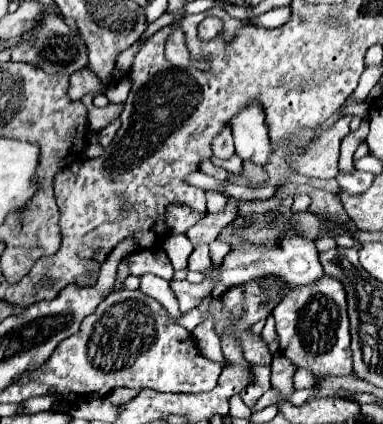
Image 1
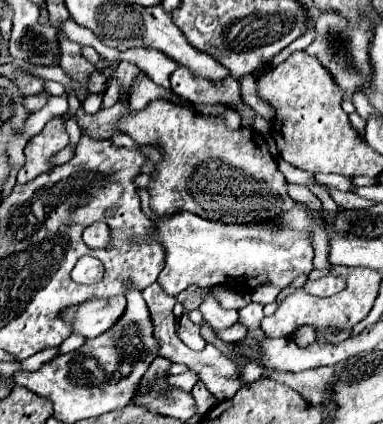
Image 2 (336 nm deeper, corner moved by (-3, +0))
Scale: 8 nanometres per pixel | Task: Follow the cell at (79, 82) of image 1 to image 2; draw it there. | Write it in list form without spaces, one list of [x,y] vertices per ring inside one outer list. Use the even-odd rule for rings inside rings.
[[[40,92],[40,94],[32,94],[32,96],[28,96],[28,98],[24,100],[26,110],[28,110],[28,112],[36,112],[36,110],[40,110],[40,108],[48,102],[48,98],[50,98],[48,92]]]

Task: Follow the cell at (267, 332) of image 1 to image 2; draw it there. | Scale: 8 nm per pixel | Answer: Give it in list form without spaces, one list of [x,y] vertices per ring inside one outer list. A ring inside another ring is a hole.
[[[265,284],[264,286],[259,286],[258,288],[252,290],[251,300],[265,306],[275,302],[276,297],[281,291],[281,288]]]

